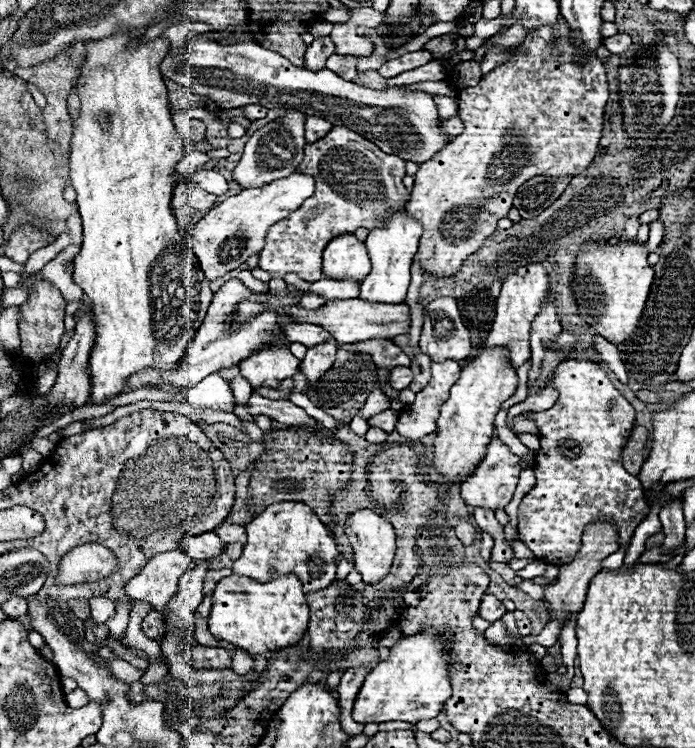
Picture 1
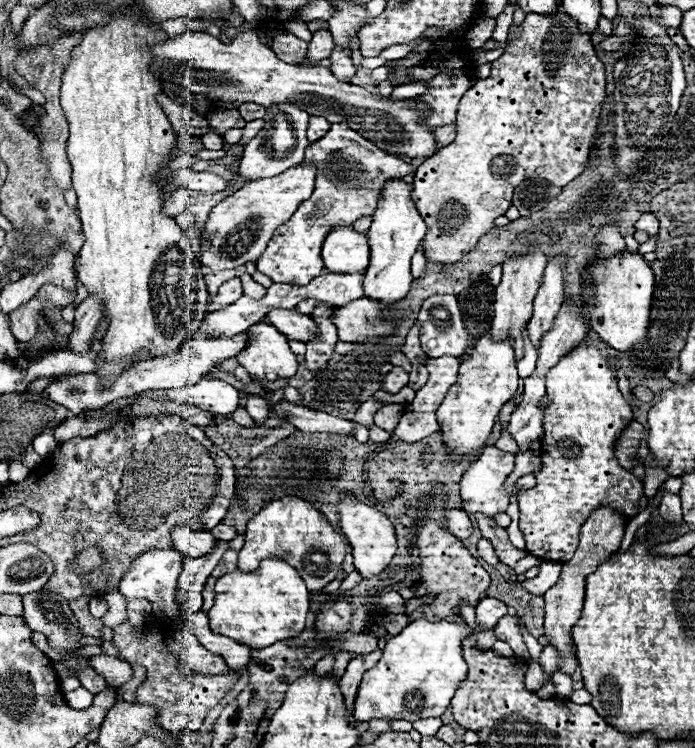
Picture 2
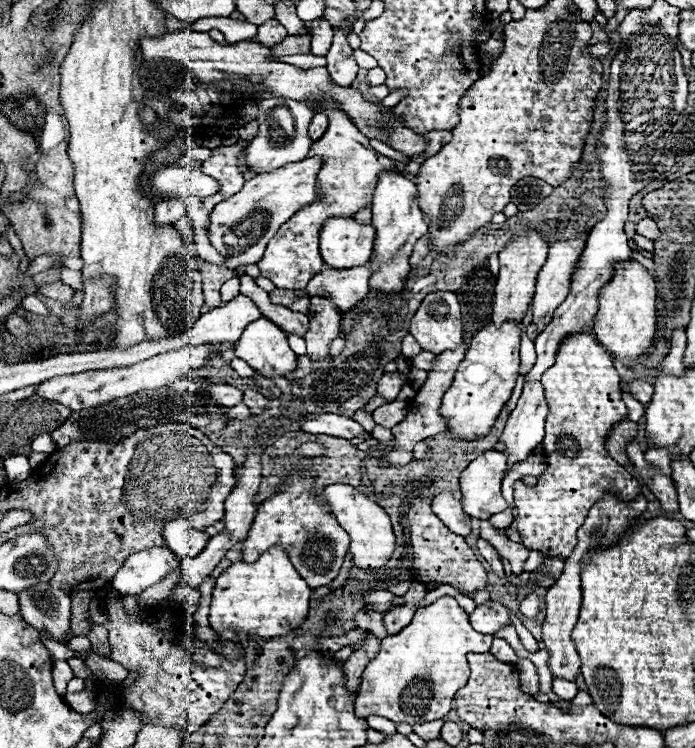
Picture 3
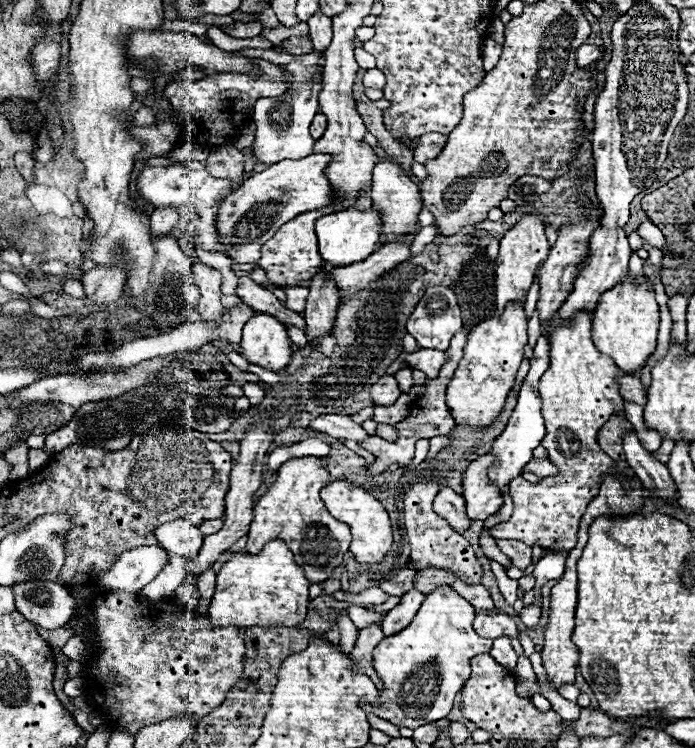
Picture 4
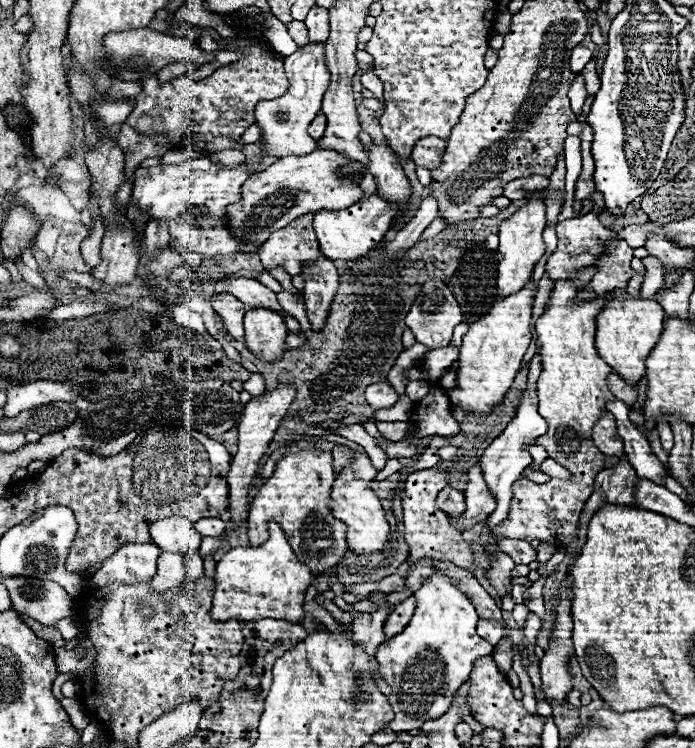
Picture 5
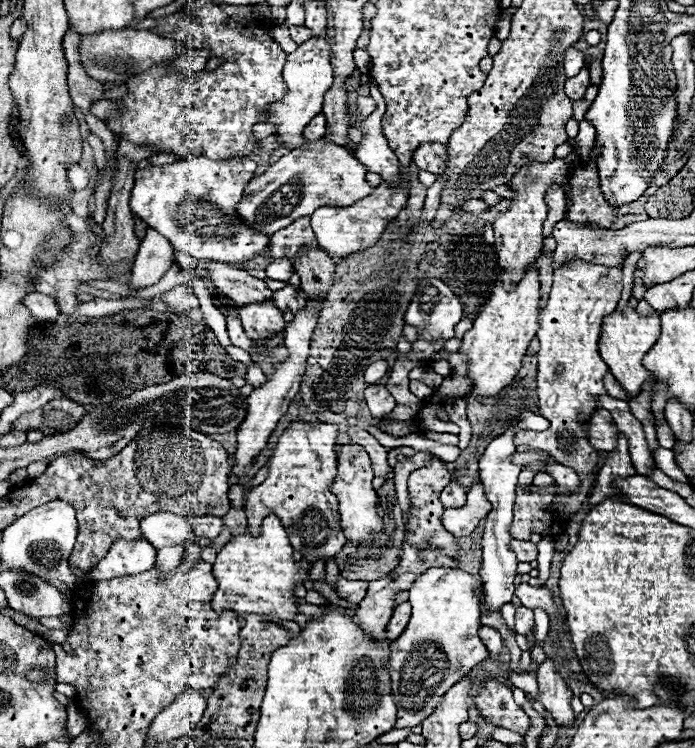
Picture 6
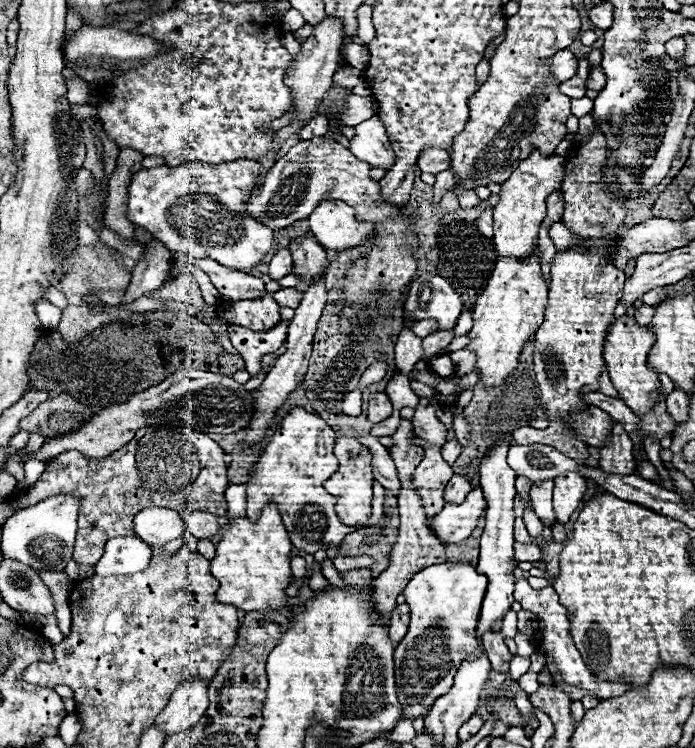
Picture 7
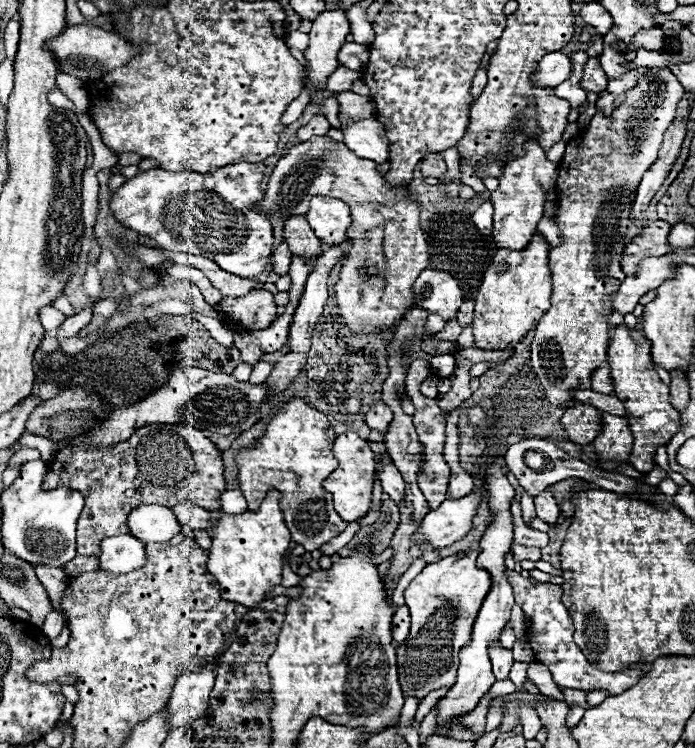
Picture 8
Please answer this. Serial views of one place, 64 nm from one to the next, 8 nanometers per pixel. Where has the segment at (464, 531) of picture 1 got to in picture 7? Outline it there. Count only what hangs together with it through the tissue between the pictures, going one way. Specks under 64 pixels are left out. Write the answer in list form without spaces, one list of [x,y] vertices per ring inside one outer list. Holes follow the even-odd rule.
[[[452,476],[452,480],[446,484],[446,490],[444,490],[444,500],[450,502],[450,504],[462,504],[466,494],[472,490],[472,486],[468,484],[466,478],[462,476]]]

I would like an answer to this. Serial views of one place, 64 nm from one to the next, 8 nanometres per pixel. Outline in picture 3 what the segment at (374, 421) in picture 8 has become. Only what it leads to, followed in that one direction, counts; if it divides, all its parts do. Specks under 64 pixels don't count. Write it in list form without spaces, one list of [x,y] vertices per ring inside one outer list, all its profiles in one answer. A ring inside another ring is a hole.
[[[400,372],[384,374],[378,382],[378,394],[382,394],[388,402],[392,402],[392,400],[396,400],[402,384],[404,384],[404,376]]]

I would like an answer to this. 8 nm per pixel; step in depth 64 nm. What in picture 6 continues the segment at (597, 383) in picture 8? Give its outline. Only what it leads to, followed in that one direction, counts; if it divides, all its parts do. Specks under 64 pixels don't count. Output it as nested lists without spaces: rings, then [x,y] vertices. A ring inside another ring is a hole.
[[[610,372],[604,376],[604,386],[606,386],[608,396],[618,396],[618,400],[628,400],[630,402],[630,396],[624,392],[624,388],[618,384],[618,380]]]

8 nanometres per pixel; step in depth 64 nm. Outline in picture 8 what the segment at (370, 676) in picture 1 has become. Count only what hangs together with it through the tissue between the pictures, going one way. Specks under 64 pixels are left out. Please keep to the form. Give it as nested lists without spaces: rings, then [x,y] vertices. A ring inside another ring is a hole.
[[[478,548],[426,564],[426,568],[404,590],[406,606],[412,614],[408,638],[398,646],[398,680],[404,696],[424,698],[434,690],[450,688],[456,680],[458,654],[470,644],[472,624],[486,592],[490,590],[490,574],[476,568]]]

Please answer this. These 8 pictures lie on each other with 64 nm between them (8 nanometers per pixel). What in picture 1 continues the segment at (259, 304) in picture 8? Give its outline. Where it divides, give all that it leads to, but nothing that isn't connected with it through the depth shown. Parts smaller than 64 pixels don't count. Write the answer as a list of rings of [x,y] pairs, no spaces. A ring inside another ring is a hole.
[[[272,344],[262,352],[242,360],[240,374],[252,384],[252,388],[278,388],[284,378],[292,378],[298,372],[300,360],[290,354],[288,348]]]

